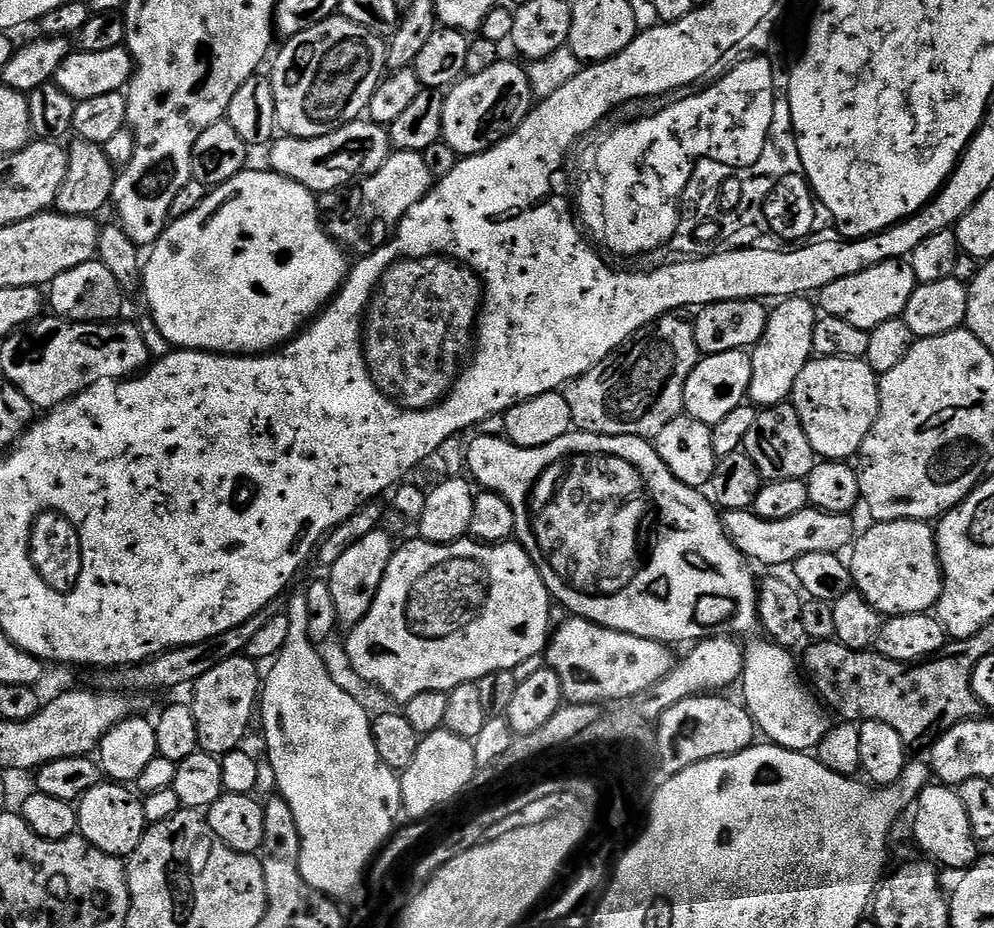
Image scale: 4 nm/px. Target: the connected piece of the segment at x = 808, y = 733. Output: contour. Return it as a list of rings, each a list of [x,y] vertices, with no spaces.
[[[771,639],[756,640],[744,650],[744,697],[742,703],[757,729],[771,743],[792,752],[811,753],[826,738],[830,727],[829,713],[815,691],[806,683],[801,665],[791,651]]]

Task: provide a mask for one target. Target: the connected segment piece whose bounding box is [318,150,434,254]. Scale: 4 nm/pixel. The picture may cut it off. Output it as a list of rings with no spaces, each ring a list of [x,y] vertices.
[[[393,151],[387,162],[373,176],[363,177],[347,190],[326,192],[319,197],[322,223],[328,235],[343,245],[349,253],[373,252],[375,248],[381,248],[392,239],[402,218],[411,208],[418,206],[422,198],[426,198],[433,183],[434,178],[421,153]]]

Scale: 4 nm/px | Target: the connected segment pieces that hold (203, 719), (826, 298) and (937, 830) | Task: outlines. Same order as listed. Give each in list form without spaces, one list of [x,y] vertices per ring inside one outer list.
[[[241,654],[239,656],[231,656],[226,658],[226,662],[221,662],[218,666],[214,666],[214,670],[206,670],[206,674],[202,674],[202,678],[198,678],[194,687],[191,689],[192,697],[190,697],[190,703],[194,710],[194,718],[198,722],[198,742],[200,743],[199,751],[209,752],[212,756],[225,756],[228,752],[235,752],[241,747],[240,744],[244,740],[244,735],[248,732],[248,727],[251,726],[252,720],[254,724],[254,717],[258,712],[258,693],[262,688],[262,672],[259,672],[257,661],[248,659],[247,655]]]
[[[907,259],[878,262],[858,274],[838,278],[821,288],[818,308],[823,315],[842,318],[842,322],[850,322],[853,326],[871,332],[874,326],[890,322],[890,318],[903,317],[906,302],[910,302],[910,294],[914,294],[916,285],[916,275]]]
[[[940,782],[929,783],[920,792],[920,799],[914,805],[916,817],[912,820],[912,832],[920,843],[925,857],[931,858],[937,865],[967,870],[978,860],[976,847],[978,841],[972,832],[970,818],[966,818],[966,806],[962,806],[959,791]]]

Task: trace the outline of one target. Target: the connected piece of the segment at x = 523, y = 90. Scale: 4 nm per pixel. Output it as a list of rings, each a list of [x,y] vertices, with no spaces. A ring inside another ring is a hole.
[[[508,58],[490,66],[490,70],[482,70],[482,74],[465,75],[459,82],[451,85],[450,91],[444,98],[442,110],[442,139],[456,152],[457,157],[477,156],[502,142],[516,127],[521,124],[534,107],[532,87],[528,81],[527,71],[523,67],[511,64]]]

